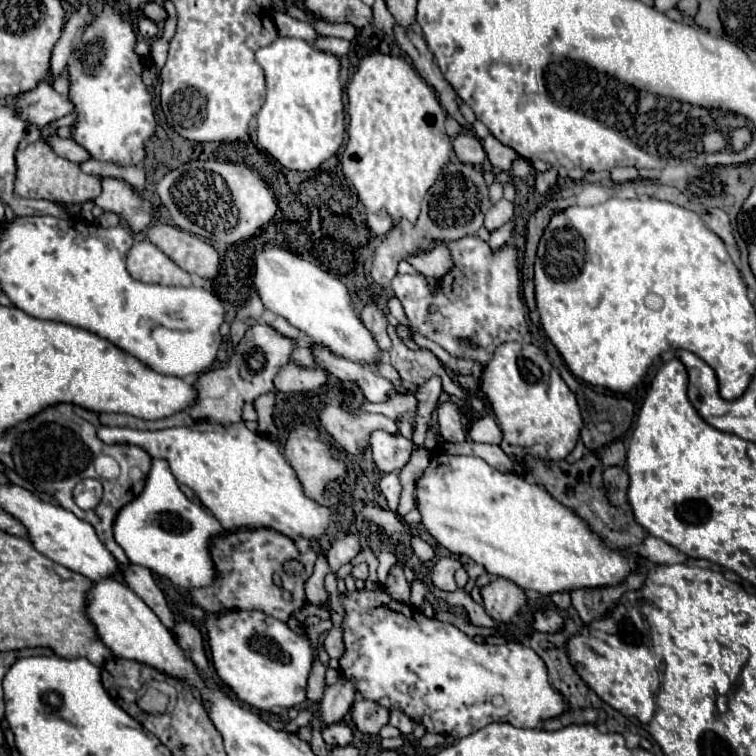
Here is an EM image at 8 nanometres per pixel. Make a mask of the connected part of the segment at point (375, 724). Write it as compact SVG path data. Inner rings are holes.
M362 699L362 701L354 701L352 717L354 717L354 723L358 725L358 729L362 733L376 735L388 723L390 711L382 705L378 705L376 701Z

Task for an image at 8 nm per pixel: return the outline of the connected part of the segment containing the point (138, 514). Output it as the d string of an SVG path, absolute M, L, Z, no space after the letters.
M154 459L152 461L152 469L148 473L148 483L146 483L144 491L132 503L122 507L122 511L120 511L120 515L116 517L116 523L114 523L116 543L124 549L130 563L148 567L152 573L168 577L174 585L180 585L184 589L210 587L210 585L216 583L218 571L216 571L214 561L210 557L210 543L212 543L214 537L224 535L224 533L226 533L226 529L218 523L218 519L208 509L198 507L196 503L192 503L180 491L166 459Z

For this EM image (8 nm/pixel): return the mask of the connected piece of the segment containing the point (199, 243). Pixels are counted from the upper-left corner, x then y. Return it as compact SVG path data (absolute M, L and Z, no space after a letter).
M152 225L146 231L148 239L160 247L180 269L188 273L196 273L200 277L216 277L220 269L220 255L212 245L202 241L200 237L180 231L172 225Z

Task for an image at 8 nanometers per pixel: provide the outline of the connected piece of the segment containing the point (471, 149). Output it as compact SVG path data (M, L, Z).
M460 133L454 139L454 151L456 151L456 157L466 165L482 165L486 159L480 139L468 133Z

